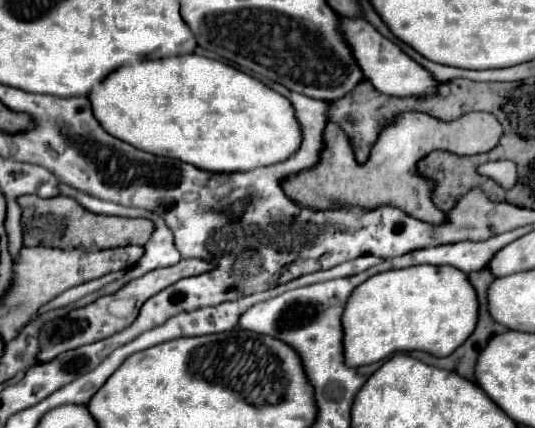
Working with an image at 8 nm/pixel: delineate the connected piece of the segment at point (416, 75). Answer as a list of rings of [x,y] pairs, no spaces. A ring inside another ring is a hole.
[[[341,17],[341,29],[353,49],[357,63],[361,65],[363,75],[373,83],[377,91],[393,97],[421,97],[421,93],[433,93],[433,89],[437,89],[439,81],[433,81],[427,69],[421,69],[421,65],[417,65],[411,57],[405,57],[405,53],[401,53],[393,41],[383,37],[369,21]]]

